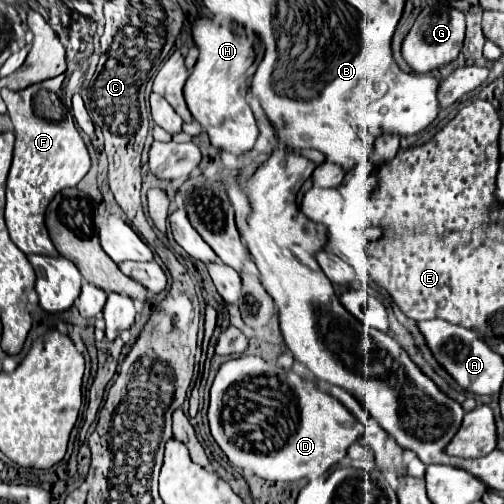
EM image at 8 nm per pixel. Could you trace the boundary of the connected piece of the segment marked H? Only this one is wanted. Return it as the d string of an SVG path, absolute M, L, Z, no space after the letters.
M196 20L192 26L194 42L200 50L200 58L186 82L184 98L194 120L206 130L210 144L218 150L242 156L252 150L260 134L256 118L246 102L246 70L254 62L254 36L242 36L238 28L222 24L222 20Z

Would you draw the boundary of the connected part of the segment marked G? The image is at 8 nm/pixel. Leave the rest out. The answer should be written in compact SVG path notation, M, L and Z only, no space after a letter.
M452 6L424 8L420 12L420 16L416 18L412 30L404 38L402 56L412 66L412 70L418 74L436 70L436 68L450 64L458 58L462 42L464 42L464 32L466 32L466 20L464 20L464 14L460 10L456 10Z

